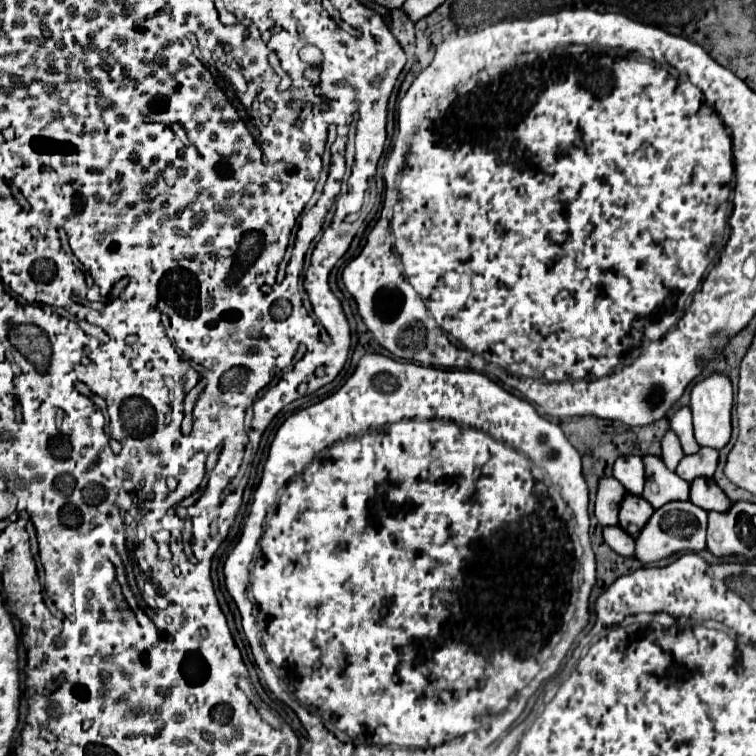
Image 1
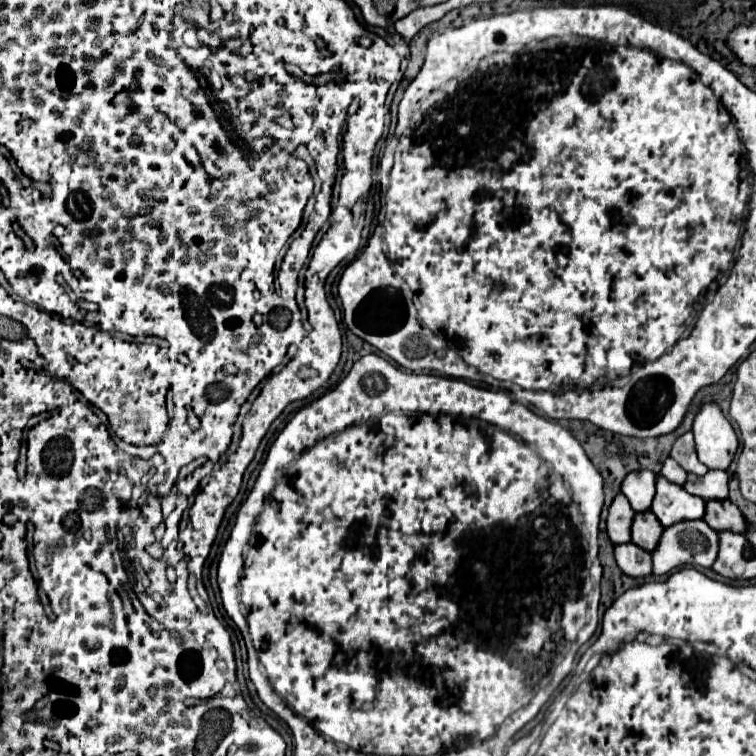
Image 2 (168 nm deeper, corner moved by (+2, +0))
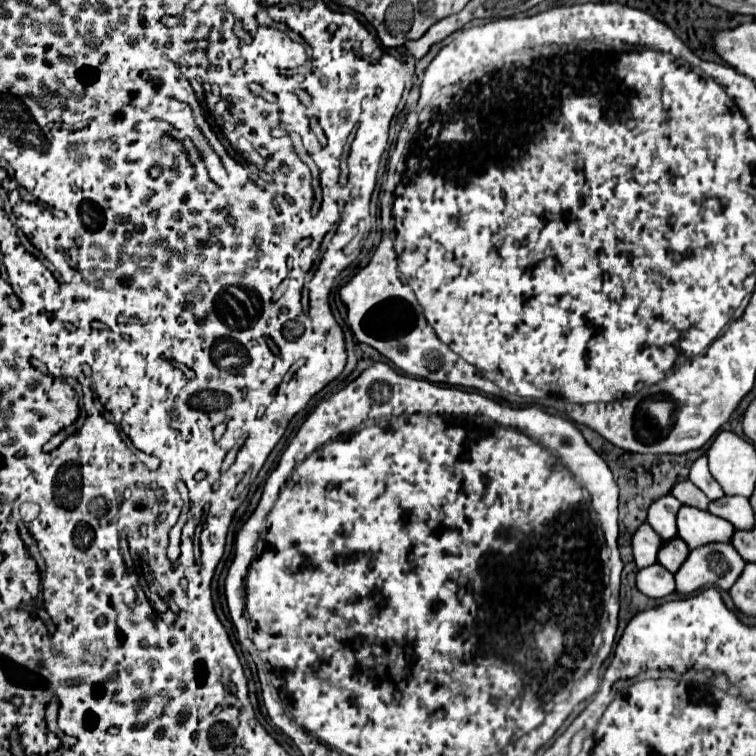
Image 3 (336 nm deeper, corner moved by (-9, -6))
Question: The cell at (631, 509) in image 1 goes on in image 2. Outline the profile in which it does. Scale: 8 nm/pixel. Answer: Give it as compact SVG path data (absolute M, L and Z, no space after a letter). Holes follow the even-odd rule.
M642 511L636 513L632 519L632 543L640 545L646 551L652 551L656 547L656 541L660 539L660 521L656 521L656 515L652 511Z

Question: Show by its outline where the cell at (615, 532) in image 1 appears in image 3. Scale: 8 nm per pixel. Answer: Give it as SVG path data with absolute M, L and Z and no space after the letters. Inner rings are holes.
M655 563L655 567L639 569L637 589L651 599L663 599L675 591L675 577L659 563Z

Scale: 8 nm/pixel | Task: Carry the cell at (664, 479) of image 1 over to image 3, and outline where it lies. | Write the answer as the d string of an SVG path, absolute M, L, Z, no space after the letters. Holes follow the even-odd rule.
M681 507L677 515L679 537L689 549L703 547L707 543L731 543L735 527L709 511L695 511L693 507Z

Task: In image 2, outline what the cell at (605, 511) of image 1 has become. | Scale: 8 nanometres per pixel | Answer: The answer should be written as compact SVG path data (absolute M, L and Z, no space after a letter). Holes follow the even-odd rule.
M616 493L614 501L608 507L608 519L606 519L606 533L612 543L628 543L628 529L634 517L634 509L628 505L628 499L624 493Z

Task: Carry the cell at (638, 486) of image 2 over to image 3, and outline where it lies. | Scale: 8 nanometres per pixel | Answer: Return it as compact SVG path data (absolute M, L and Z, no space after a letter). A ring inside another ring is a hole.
M665 495L661 499L657 499L651 507L649 507L649 525L653 527L653 531L661 537L661 541L671 541L677 537L677 523L675 517L681 509L681 503L673 497L673 495Z

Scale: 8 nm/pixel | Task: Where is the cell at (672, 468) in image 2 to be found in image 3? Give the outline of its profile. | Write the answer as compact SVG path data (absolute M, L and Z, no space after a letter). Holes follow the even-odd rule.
M681 481L673 487L671 491L673 497L677 497L681 501L681 505L689 505L689 507L697 507L701 511L707 511L709 507L709 499L705 495L701 495L701 491L691 483L691 481Z

